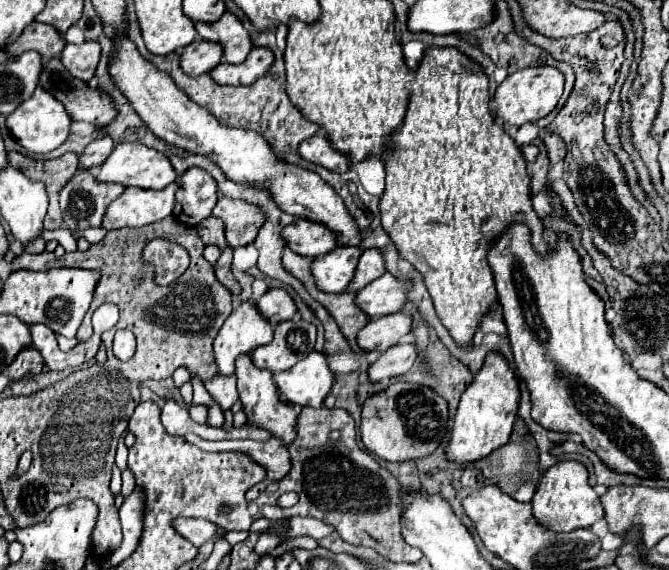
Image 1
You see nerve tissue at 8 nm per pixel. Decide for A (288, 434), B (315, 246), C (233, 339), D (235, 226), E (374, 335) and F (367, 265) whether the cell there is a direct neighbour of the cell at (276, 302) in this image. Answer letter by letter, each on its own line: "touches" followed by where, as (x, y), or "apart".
A: apart
B: apart
C: touches (261, 315)
D: apart
E: apart
F: apart

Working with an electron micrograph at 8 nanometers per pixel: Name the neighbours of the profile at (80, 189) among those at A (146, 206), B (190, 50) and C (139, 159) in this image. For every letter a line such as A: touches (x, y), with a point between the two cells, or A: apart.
A: touches (109, 204)
B: apart
C: touches (106, 182)

